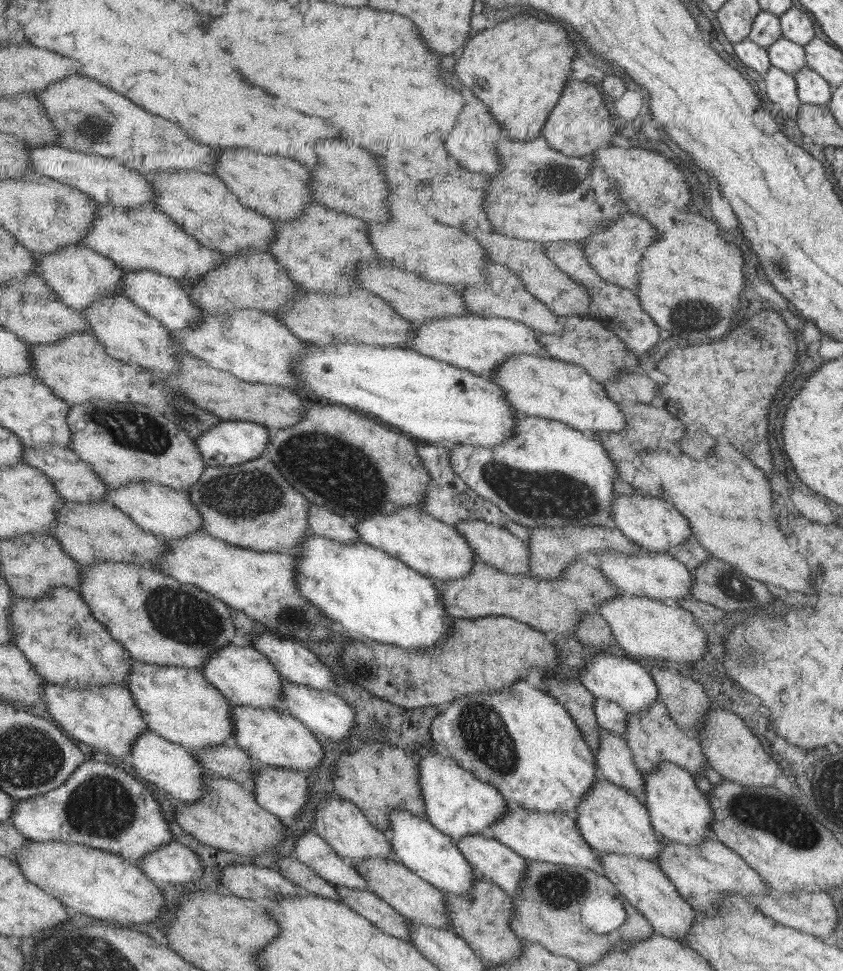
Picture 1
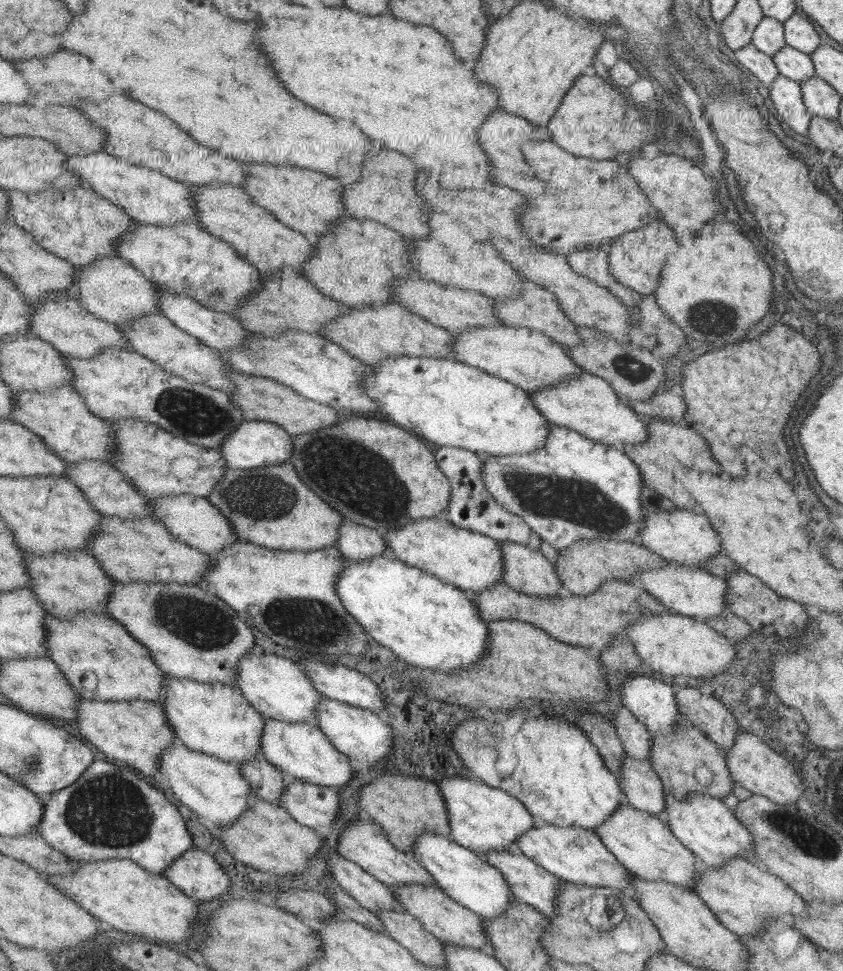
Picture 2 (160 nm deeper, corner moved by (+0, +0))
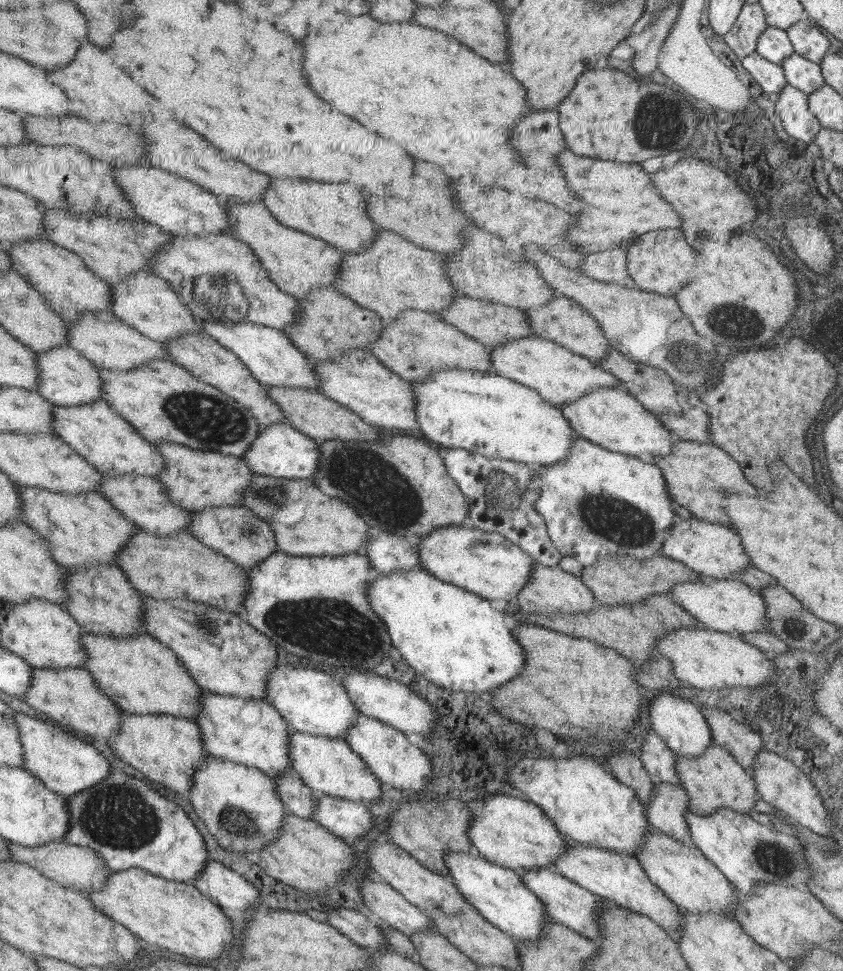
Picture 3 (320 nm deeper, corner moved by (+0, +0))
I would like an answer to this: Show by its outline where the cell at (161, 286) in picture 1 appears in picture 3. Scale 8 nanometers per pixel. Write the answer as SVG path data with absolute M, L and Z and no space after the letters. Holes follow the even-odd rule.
M197 318L205 335L214 338L222 347L233 351L251 371L253 377L265 386L289 386L293 388L318 388L314 362L295 346L283 331L253 323L217 323Z

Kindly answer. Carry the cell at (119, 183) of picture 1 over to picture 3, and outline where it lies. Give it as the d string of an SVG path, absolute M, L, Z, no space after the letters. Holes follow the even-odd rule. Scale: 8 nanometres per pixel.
M132 166L114 170L114 179L123 196L131 204L141 220L158 226L174 236L223 234L230 235L228 212L222 200L203 190L189 179L171 174L159 168Z

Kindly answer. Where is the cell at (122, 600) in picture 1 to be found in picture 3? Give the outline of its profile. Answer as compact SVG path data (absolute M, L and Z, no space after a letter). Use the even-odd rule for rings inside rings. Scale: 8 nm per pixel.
M144 595L141 610L143 635L169 647L201 689L223 696L265 700L267 675L277 664L277 652L265 635L251 630L233 613L185 598L157 600Z

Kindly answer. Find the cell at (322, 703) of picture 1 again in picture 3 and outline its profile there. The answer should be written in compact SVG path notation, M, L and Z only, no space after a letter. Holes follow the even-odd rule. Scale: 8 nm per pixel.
M358 713L352 726L346 730L343 741L355 751L369 766L373 766L373 774L381 778L381 782L391 784L397 790L407 790L409 794L419 794L430 784L432 764L430 758L419 748L412 746L399 730Z

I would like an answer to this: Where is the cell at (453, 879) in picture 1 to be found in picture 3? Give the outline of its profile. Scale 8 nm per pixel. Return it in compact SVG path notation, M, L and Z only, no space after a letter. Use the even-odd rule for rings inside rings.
M447 850L444 862L448 868L448 879L458 888L469 906L484 919L506 935L510 935L516 942L540 938L544 924L551 921L551 918L545 914L544 904L524 885L522 878L515 871L487 862L475 853Z

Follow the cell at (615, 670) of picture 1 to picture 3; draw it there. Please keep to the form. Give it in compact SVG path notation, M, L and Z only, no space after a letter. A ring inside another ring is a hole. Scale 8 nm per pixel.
M655 693L649 709L651 730L663 739L663 743L678 756L698 756L709 744L713 744L712 732L699 706L688 698L683 699L670 693Z

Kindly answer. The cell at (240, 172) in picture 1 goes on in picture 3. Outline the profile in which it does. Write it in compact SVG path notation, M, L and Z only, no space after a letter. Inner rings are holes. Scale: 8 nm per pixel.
M270 178L267 191L261 195L261 203L276 217L276 221L283 226L292 227L315 238L323 239L340 251L361 252L372 244L379 229L379 226L369 218L366 211L366 198L367 196L363 196L351 184L309 182L302 178Z

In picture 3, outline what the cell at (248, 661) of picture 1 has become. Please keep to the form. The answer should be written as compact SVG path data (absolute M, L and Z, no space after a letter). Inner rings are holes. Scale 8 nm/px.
M283 663L277 669L271 669L267 680L265 701L280 712L293 731L342 740L346 730L360 713L341 680L325 672L292 668Z

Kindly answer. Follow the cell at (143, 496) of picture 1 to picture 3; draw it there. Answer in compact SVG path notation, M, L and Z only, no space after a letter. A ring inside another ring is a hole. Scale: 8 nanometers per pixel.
M213 506L203 510L190 511L192 522L185 528L203 545L219 551L245 571L256 562L261 562L277 550L276 536L269 522L258 517L245 506Z

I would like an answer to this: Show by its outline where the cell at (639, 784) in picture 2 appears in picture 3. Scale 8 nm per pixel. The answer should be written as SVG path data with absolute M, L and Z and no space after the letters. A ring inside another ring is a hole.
M653 780L653 796L644 807L646 818L657 831L685 844L693 845L685 814L689 798L681 786Z

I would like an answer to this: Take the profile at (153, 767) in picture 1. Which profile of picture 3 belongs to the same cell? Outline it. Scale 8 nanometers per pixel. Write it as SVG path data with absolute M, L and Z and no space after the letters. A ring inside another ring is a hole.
M204 758L192 776L192 788L185 798L199 820L220 846L222 854L233 852L249 857L280 836L284 826L285 806L276 795L272 777L255 767L243 766L233 760Z

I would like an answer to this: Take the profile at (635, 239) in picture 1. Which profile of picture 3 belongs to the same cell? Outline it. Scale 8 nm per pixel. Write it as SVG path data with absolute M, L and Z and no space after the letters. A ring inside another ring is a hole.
M679 228L647 232L625 245L627 274L643 291L653 291L660 295L675 294L686 282L695 264L695 252L685 244Z

